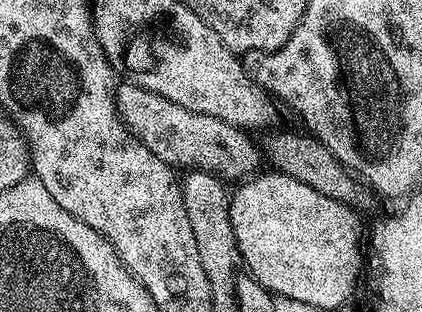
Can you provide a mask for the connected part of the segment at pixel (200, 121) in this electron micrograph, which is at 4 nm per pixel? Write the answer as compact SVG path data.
M132 80L122 81L118 85L117 114L142 144L151 148L159 160L174 168L189 166L185 168L190 171L203 170L207 174L216 174L229 184L248 179L262 169L262 151L258 143L256 146L249 139L252 137L246 131L215 116L203 116L199 112L179 108L179 104L171 104L167 96L159 96Z

